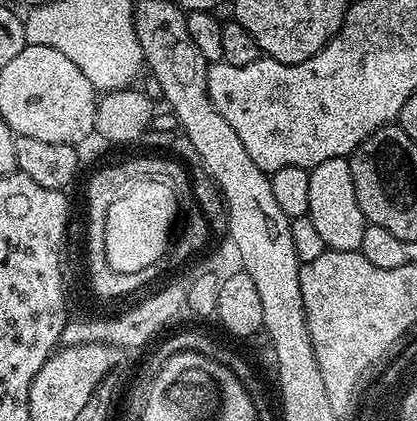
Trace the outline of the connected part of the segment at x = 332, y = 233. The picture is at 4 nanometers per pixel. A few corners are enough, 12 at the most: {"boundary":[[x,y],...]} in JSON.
{"boundary":[[349,158],[309,168],[308,216],[331,251],[359,250],[368,224]]}

